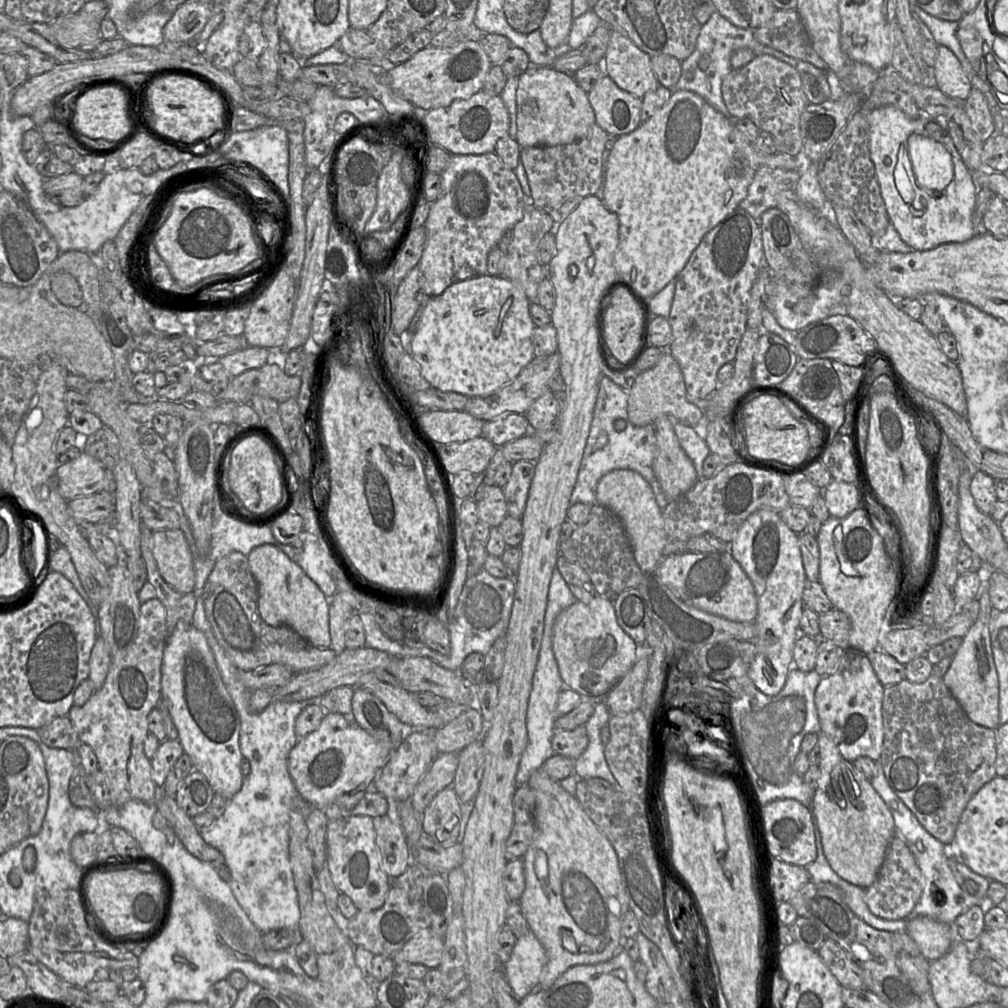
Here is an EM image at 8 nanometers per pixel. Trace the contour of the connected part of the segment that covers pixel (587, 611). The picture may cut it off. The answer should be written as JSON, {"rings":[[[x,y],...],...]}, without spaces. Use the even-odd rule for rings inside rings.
{"rings":[[[598,595],[588,603],[576,601],[556,617],[552,646],[565,687],[578,692],[583,698],[603,698],[636,661],[636,642],[617,623],[612,601]]]}

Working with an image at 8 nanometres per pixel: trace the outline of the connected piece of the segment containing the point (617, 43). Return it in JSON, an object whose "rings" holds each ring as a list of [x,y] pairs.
{"rings":[[[611,31],[603,60],[607,76],[636,97],[642,98],[661,85],[651,68],[651,56],[620,32]]]}

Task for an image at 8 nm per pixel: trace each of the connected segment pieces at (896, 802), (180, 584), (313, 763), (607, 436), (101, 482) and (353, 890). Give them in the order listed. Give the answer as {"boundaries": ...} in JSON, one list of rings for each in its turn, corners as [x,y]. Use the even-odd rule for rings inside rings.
{"boundaries":[[[[877,762],[875,767],[875,780],[877,783],[877,792],[882,797],[882,800],[893,816],[896,834],[898,834],[908,846],[922,874],[922,893],[908,918],[925,916],[951,925],[961,913],[970,907],[974,905],[981,906],[982,900],[976,897],[977,890],[973,894],[967,893],[957,883],[949,867],[948,857],[944,851],[944,844],[925,830],[909,808],[893,792],[884,776],[881,765],[877,764]]],[[[157,530],[153,535],[153,556],[163,579],[176,591],[190,593],[195,589],[192,552],[183,531]]],[[[326,713],[319,727],[299,738],[288,755],[288,771],[298,793],[315,808],[337,804],[354,808],[372,788],[379,770],[394,751],[391,741],[380,741],[351,717]]],[[[602,375],[597,394],[594,415],[583,452],[577,480],[570,497],[570,505],[597,504],[596,487],[608,472],[628,469],[639,473],[650,485],[659,508],[663,511],[669,500],[663,493],[654,474],[653,461],[656,454],[656,434],[652,425],[635,426],[628,418],[628,394],[609,377]]],[[[84,451],[75,459],[58,465],[56,480],[66,501],[89,496],[107,487],[107,470],[100,461]]],[[[367,815],[330,820],[327,824],[327,866],[331,877],[340,893],[349,896],[359,911],[382,907],[391,888],[390,877],[382,867],[381,853],[375,836],[374,820]]]]}

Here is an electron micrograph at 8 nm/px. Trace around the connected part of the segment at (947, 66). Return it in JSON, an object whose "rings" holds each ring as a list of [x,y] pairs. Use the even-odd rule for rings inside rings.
{"rings":[[[938,45],[934,64],[937,87],[948,97],[965,101],[973,88],[957,56],[951,49]]]}

